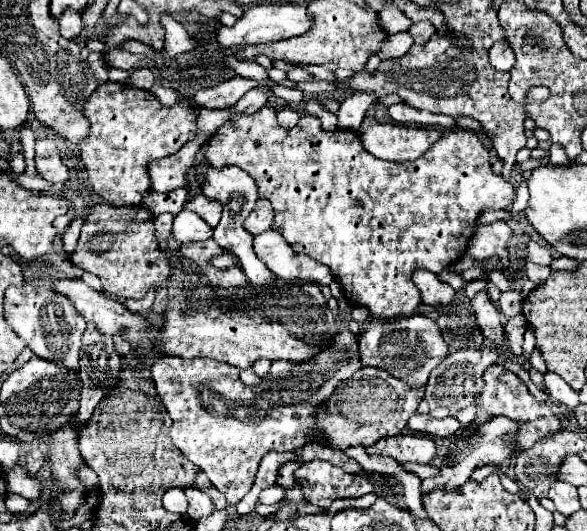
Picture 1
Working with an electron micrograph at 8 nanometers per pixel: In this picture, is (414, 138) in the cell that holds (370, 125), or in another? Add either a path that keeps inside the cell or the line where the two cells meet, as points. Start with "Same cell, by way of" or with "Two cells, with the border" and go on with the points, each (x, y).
Same cell, by way of (396, 146), (412, 142)

